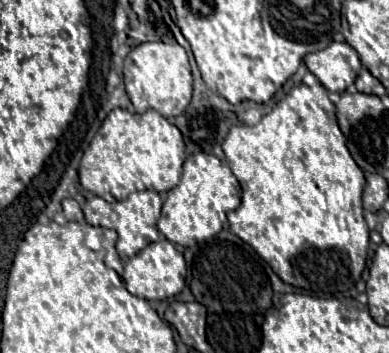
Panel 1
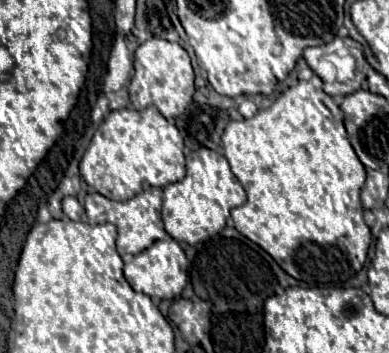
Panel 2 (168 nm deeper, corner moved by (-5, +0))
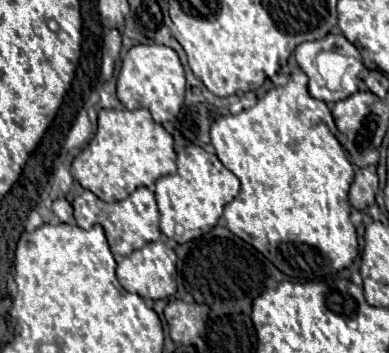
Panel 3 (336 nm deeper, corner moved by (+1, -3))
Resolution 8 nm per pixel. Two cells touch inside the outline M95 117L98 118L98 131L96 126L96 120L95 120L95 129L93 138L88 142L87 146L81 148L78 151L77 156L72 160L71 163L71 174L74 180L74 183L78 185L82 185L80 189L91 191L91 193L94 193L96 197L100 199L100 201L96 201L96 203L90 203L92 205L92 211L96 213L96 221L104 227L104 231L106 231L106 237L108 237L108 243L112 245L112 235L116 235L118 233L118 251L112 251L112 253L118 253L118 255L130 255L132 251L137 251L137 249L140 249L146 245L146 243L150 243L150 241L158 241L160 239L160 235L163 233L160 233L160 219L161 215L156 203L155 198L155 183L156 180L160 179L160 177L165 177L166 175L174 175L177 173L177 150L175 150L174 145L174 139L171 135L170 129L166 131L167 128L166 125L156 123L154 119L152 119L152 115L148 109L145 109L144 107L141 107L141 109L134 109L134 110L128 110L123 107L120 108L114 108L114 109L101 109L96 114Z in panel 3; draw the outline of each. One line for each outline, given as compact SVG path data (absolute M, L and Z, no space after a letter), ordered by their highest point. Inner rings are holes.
M123 107L101 109L96 114L93 138L78 151L71 163L74 183L91 191L105 203L115 203L138 187L154 190L156 180L177 173L177 150L170 129L156 123L148 109L128 110Z
M138 187L133 193L127 194L127 197L115 203L105 203L104 201L96 201L96 203L90 203L92 205L92 211L96 213L96 221L104 227L106 231L106 237L108 237L108 243L112 245L112 235L118 233L118 251L112 251L112 253L118 253L118 255L130 255L132 251L137 251L150 243L150 241L158 241L160 239L160 219L161 215L156 203L154 190L147 189L146 187Z

